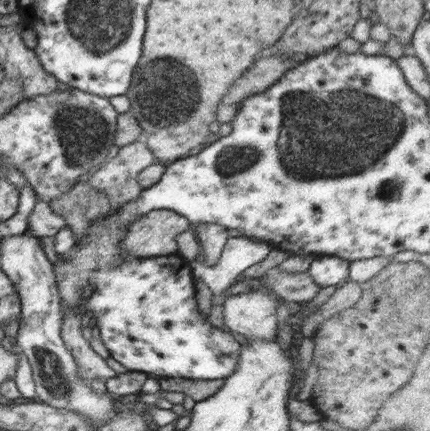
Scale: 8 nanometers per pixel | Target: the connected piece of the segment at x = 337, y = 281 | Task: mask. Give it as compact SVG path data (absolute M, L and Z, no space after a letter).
M324 255L315 257L308 271L318 286L339 286L348 276L349 264L334 255Z

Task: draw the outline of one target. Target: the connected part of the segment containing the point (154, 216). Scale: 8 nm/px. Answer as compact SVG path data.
M154 209L136 219L121 240L121 257L168 257L177 254L176 236L193 228L181 214Z

